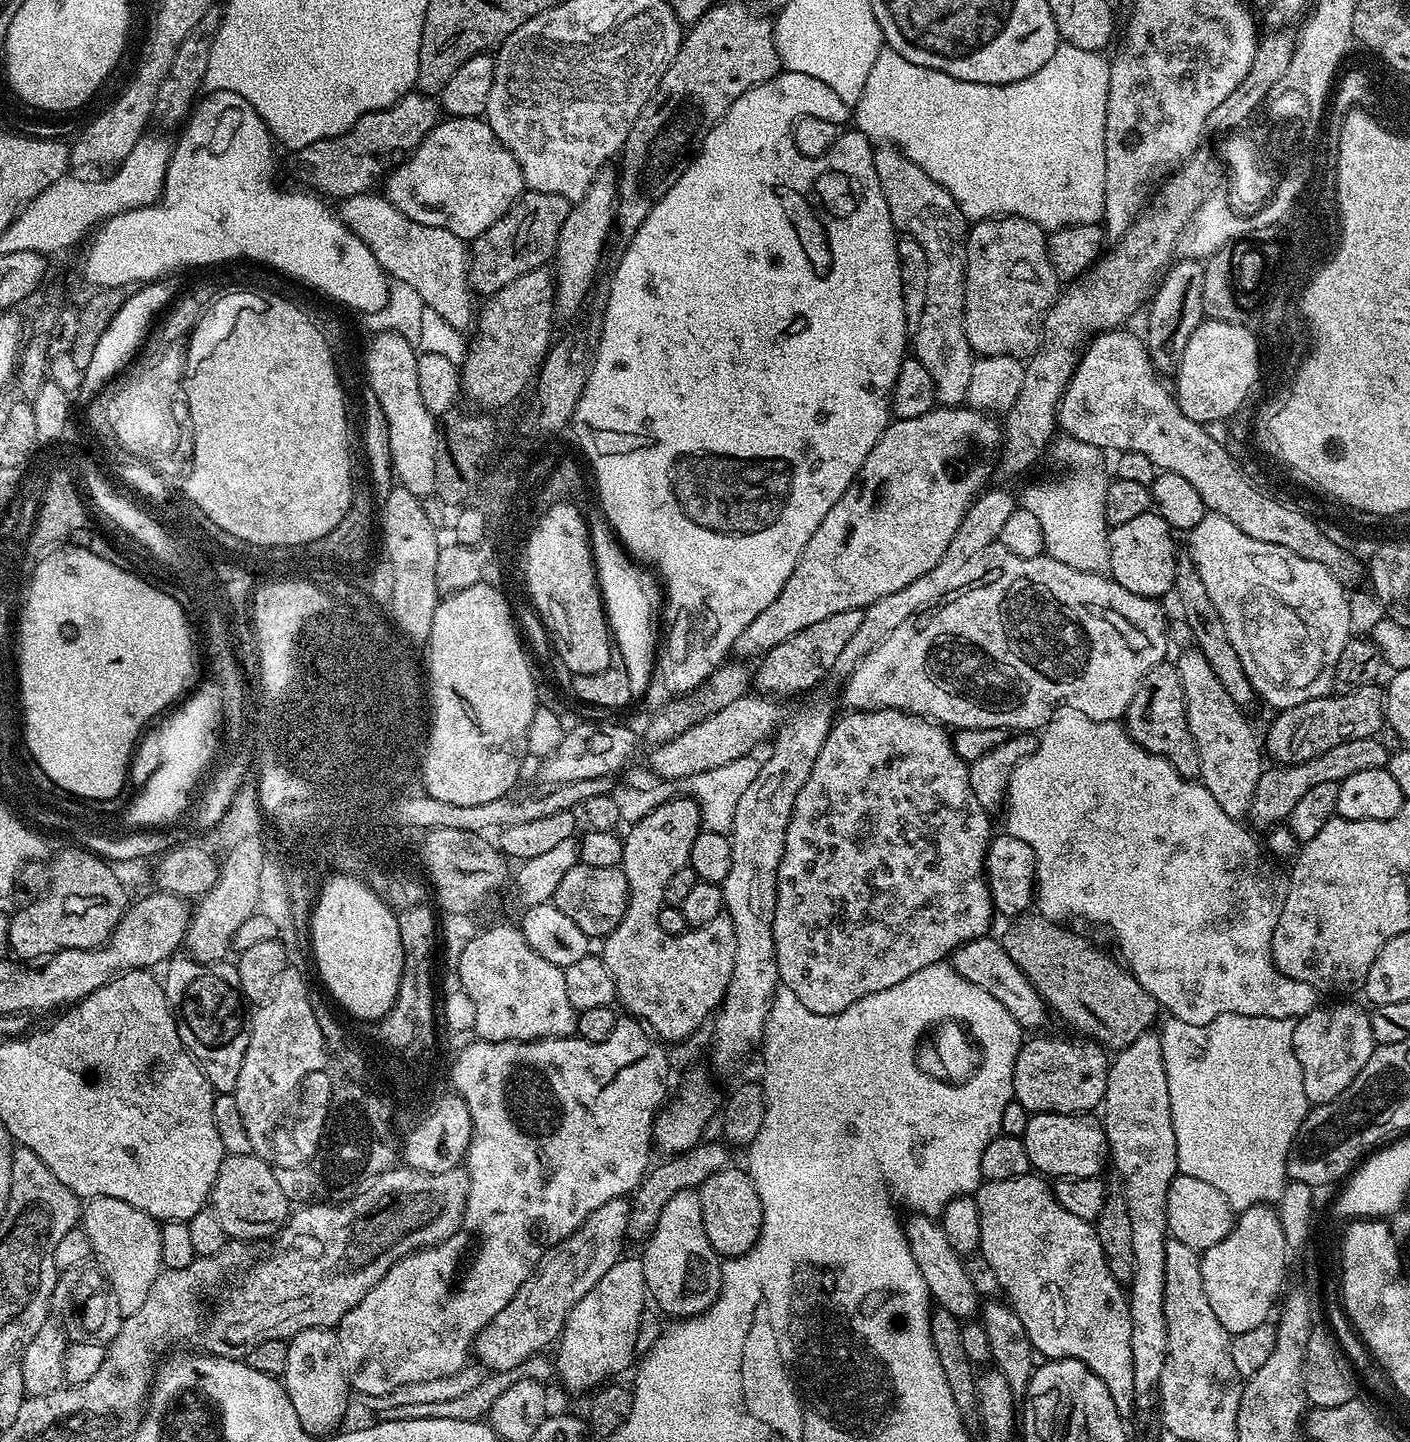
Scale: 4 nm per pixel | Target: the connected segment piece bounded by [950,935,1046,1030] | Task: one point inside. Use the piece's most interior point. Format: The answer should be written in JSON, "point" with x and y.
{"point":[984,961]}

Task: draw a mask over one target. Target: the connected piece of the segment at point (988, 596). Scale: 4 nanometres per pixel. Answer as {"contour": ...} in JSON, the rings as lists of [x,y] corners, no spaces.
{"contour":[[[993,546],[987,549],[986,561],[988,565],[984,568],[984,580],[977,582],[973,588],[957,591],[951,598],[945,599],[934,608],[929,608],[926,612],[920,612],[917,616],[906,618],[906,622],[902,622],[902,626],[898,626],[898,630],[894,630],[894,634],[890,634],[883,640],[878,647],[870,650],[870,654],[866,654],[856,664],[856,669],[850,673],[843,681],[844,684],[844,704],[845,709],[855,710],[857,712],[872,712],[876,708],[899,708],[902,712],[910,712],[913,716],[925,717],[941,726],[947,726],[949,729],[958,728],[1003,728],[1005,730],[1019,730],[1020,732],[1032,732],[1033,730],[1043,729],[1044,725],[1057,715],[1058,709],[1063,706],[1065,709],[1073,712],[1081,712],[1086,718],[1094,718],[1095,720],[1115,720],[1119,721],[1125,715],[1130,706],[1130,702],[1134,698],[1134,694],[1138,690],[1138,686],[1144,681],[1144,675],[1150,671],[1156,664],[1165,663],[1168,652],[1168,620],[1164,617],[1164,612],[1159,608],[1157,601],[1151,596],[1139,596],[1138,594],[1130,594],[1130,590],[1126,590],[1118,581],[1109,578],[1107,575],[1098,573],[1086,573],[1082,570],[1076,570],[1072,566],[1066,566],[1063,562],[1058,562],[1045,554],[1038,558],[1018,558],[1018,554],[1010,554],[1010,550]]]}

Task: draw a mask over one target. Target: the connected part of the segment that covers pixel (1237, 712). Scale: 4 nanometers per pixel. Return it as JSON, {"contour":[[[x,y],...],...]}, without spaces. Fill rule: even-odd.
{"contour":[[[1197,650],[1184,652],[1180,660],[1175,661],[1175,666],[1182,678],[1190,734],[1198,746],[1198,779],[1206,786],[1206,790],[1210,790],[1210,794],[1214,794],[1218,806],[1222,806],[1226,814],[1237,818],[1247,817],[1252,810],[1252,799],[1262,771],[1261,741],[1258,736],[1256,740],[1252,733],[1252,728],[1244,717],[1245,709],[1230,698],[1203,653]]]}

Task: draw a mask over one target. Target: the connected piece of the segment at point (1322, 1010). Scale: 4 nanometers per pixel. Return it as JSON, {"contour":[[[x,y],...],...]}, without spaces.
{"contour":[[[1350,1004],[1317,1006],[1294,1022],[1291,1045],[1302,1068],[1302,1086],[1311,1105],[1332,1101],[1361,1072],[1376,1047],[1369,1013]]]}

